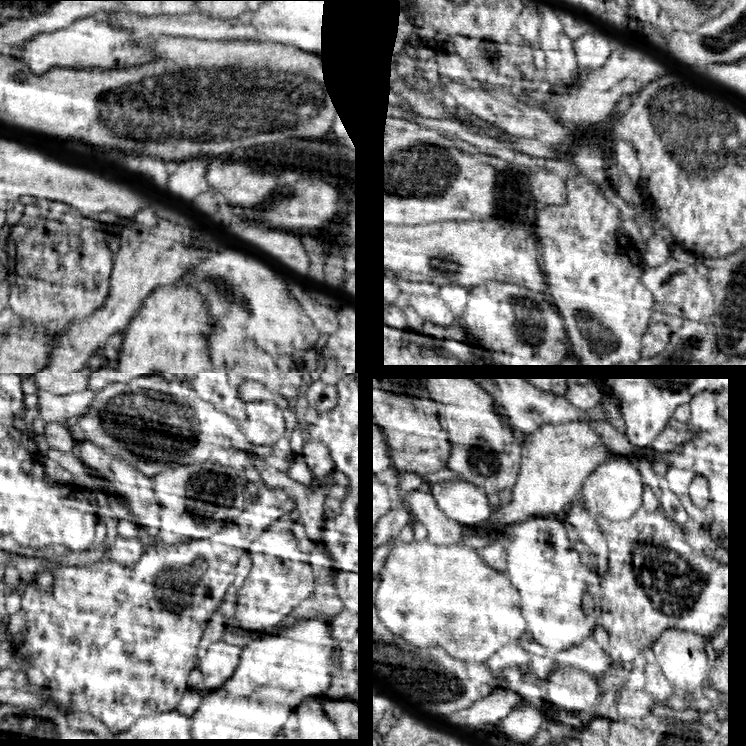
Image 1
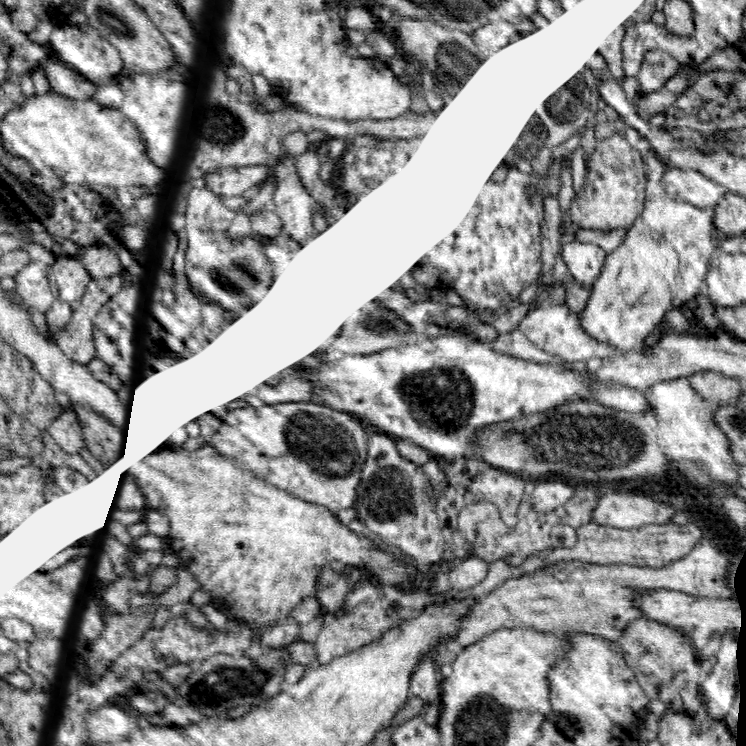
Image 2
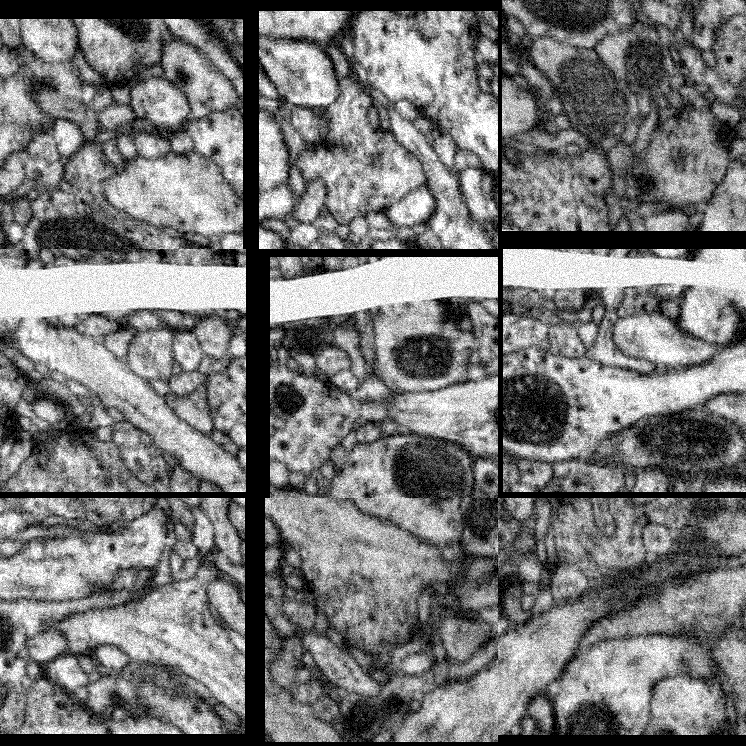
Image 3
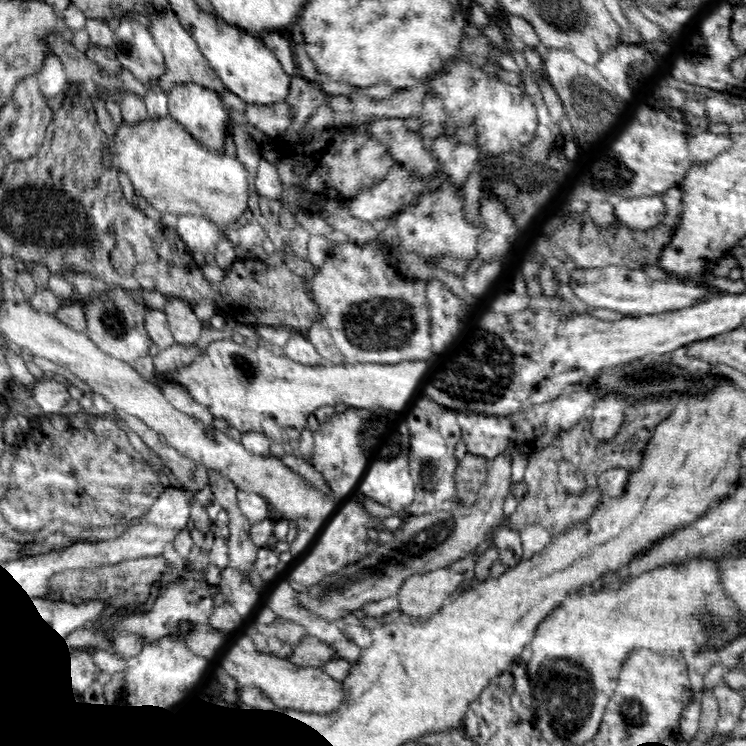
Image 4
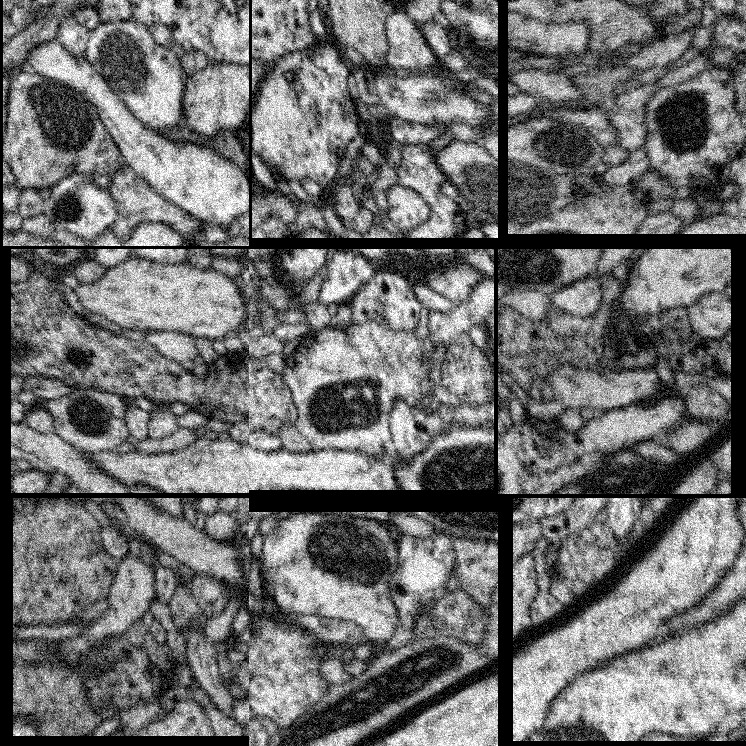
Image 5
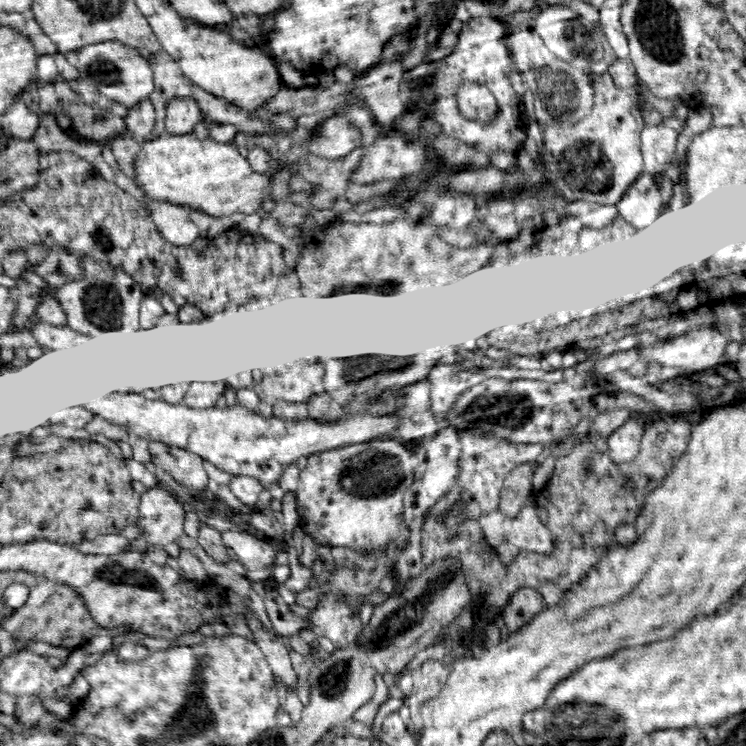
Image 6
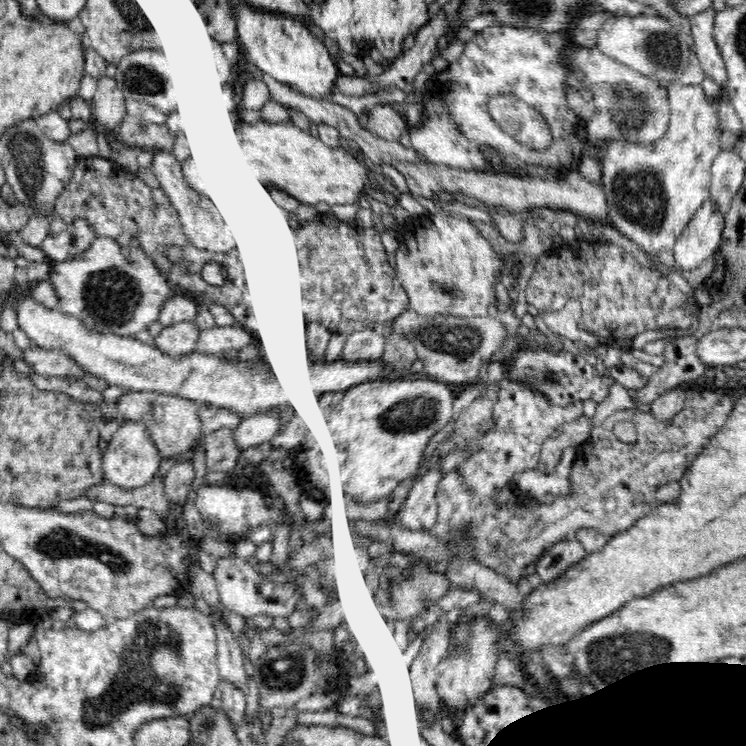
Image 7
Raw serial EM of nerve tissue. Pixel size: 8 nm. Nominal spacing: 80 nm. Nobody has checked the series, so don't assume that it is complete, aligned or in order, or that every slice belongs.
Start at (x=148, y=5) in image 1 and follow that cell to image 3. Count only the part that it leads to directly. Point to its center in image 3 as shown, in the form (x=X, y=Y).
(x=652, y=336)

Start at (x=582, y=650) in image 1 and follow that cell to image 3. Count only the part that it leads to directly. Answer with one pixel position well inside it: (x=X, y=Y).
(x=307, y=211)

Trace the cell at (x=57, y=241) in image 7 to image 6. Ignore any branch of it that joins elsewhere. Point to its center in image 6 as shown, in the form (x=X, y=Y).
(x=63, y=267)

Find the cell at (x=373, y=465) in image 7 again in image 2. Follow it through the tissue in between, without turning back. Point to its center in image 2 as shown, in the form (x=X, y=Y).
(x=310, y=449)

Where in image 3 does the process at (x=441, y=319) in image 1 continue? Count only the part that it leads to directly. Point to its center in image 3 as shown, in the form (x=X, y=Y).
(x=64, y=670)

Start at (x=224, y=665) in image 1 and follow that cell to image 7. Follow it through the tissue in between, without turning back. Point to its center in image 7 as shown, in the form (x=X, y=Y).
(x=702, y=236)

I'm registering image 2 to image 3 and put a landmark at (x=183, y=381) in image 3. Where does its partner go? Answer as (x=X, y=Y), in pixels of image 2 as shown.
(x=63, y=308)

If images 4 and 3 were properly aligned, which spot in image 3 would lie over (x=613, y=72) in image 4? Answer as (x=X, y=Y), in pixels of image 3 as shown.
(x=611, y=53)

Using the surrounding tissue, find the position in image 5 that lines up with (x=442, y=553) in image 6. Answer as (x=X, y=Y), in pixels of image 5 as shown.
(x=431, y=641)

